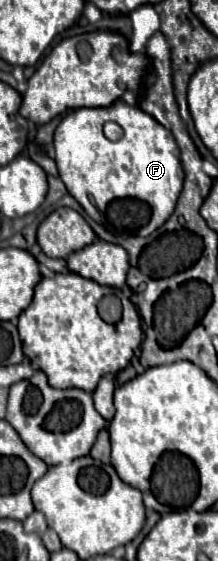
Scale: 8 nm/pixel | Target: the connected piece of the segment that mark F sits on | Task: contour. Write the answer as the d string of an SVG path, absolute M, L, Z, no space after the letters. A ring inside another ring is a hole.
M115 101L107 109L75 109L65 115L63 121L57 125L53 147L59 177L65 183L67 191L79 201L85 213L97 223L101 223L105 229L115 229L125 235L147 237L157 231L173 213L179 191L183 187L183 169L179 161L177 143L161 123L157 123L137 105ZM105 121L115 121L123 129L123 137L117 141L109 141L103 135Z

